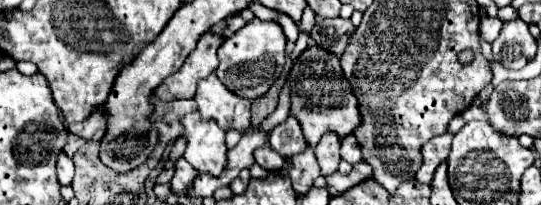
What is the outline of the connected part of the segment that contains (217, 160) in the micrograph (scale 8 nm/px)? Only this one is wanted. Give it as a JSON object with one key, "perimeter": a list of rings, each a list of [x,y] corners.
{"perimeter":[[[200,112],[186,114],[182,126],[188,132],[188,146],[184,158],[200,172],[210,176],[220,176],[226,168],[226,144],[224,132],[218,122],[204,120]]]}

